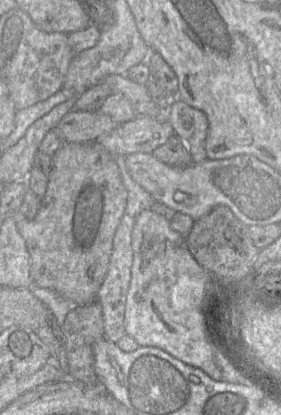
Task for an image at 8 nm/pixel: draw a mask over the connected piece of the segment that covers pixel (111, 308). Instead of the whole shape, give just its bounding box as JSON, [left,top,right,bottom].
[96,214,135,344]

